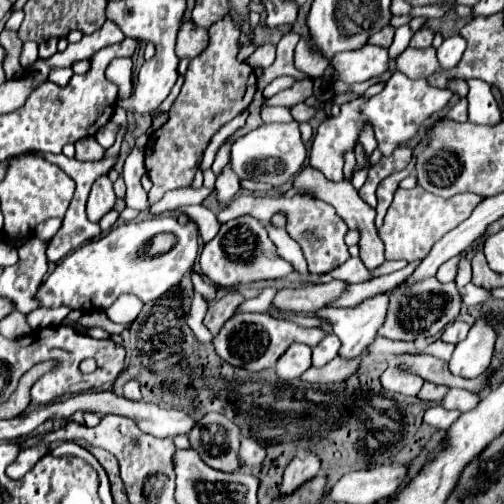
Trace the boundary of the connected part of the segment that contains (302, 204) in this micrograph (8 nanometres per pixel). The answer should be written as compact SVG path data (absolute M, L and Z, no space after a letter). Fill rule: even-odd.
M240 194L238 198L232 198L216 218L220 224L226 224L228 220L250 214L252 218L266 222L274 216L274 212L280 212L286 216L286 232L290 234L292 240L300 244L304 258L308 262L308 270L312 270L314 274L326 274L350 258L348 246L344 244L344 234L348 232L348 226L344 224L344 220L340 220L340 216L336 216L330 204L324 204L322 200L312 196L286 198L286 196L274 196L274 194L268 194L268 196Z

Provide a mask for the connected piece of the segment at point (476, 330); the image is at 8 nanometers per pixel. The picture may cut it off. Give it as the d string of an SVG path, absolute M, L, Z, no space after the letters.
M480 318L468 332L468 338L456 346L448 362L448 370L454 376L478 378L490 366L494 340L496 340L496 334L492 330L490 320Z

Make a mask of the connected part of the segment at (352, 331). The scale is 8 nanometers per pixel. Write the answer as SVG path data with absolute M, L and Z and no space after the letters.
M384 292L384 294L376 294L376 296L372 296L372 298L364 300L364 302L360 302L358 306L352 306L352 308L342 308L342 310L336 310L336 308L322 308L317 311L316 314L311 312L306 313L283 310L270 310L267 311L267 313L279 320L289 320L296 315L303 317L314 317L316 315L322 318L330 318L330 320L334 322L334 334L336 334L336 336L340 338L340 342L342 342L338 356L344 358L344 360L352 360L352 358L358 358L358 356L362 354L362 350L376 338L376 332L378 332L378 328L380 328L380 322L384 322L384 316L386 316L388 296L390 296L390 292Z

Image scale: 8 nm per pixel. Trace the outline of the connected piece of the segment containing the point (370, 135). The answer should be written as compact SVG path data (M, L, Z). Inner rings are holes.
M364 126L364 128L362 128L360 142L362 142L362 146L364 146L366 154L370 156L370 152L376 148L376 138L374 138L374 132L372 132L372 126Z

